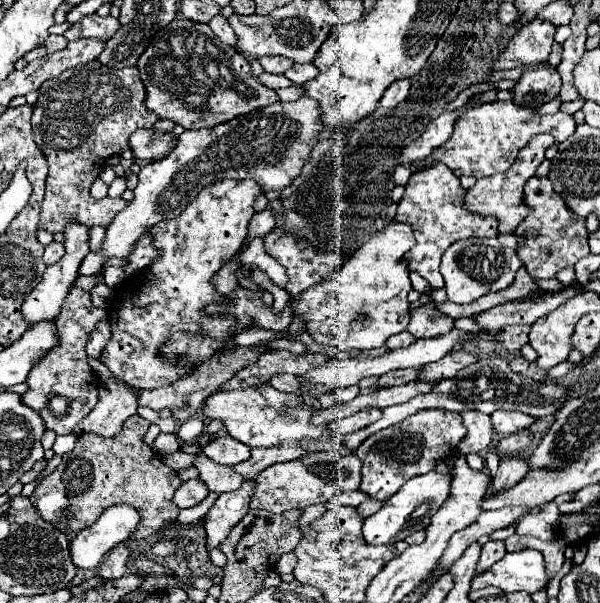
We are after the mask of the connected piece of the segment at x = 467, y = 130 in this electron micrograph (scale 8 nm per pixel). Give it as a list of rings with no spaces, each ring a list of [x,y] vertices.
[[[498,100],[484,104],[476,110],[466,112],[454,126],[454,134],[443,145],[433,151],[424,160],[413,162],[414,167],[423,167],[431,162],[446,164],[452,171],[461,170],[464,176],[484,178],[498,172],[504,172],[514,164],[518,150],[522,150],[532,136],[536,134],[552,134],[556,142],[564,142],[576,130],[576,122],[572,114],[556,112],[556,114],[538,114],[532,106],[518,106],[512,100]]]

